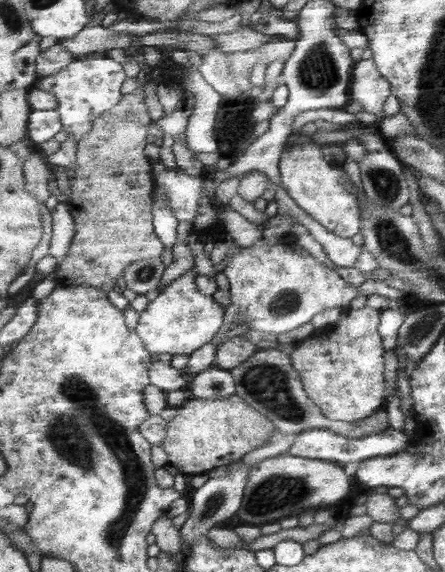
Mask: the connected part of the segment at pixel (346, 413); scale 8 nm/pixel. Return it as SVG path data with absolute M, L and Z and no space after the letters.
M365 306L343 310L341 319L327 333L316 331L300 341L292 353L295 368L301 373L307 394L334 420L361 422L387 407L385 383L386 345L381 333L381 310Z

